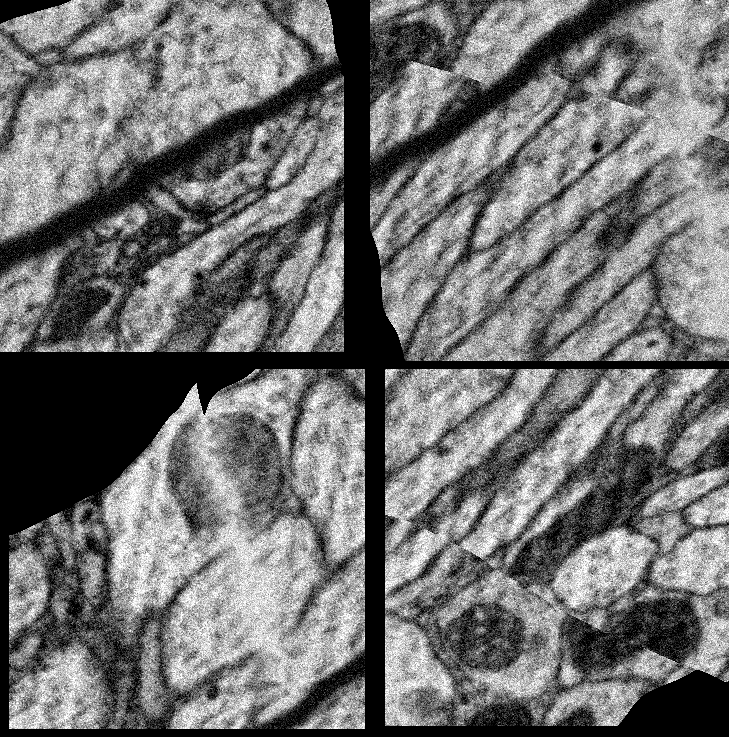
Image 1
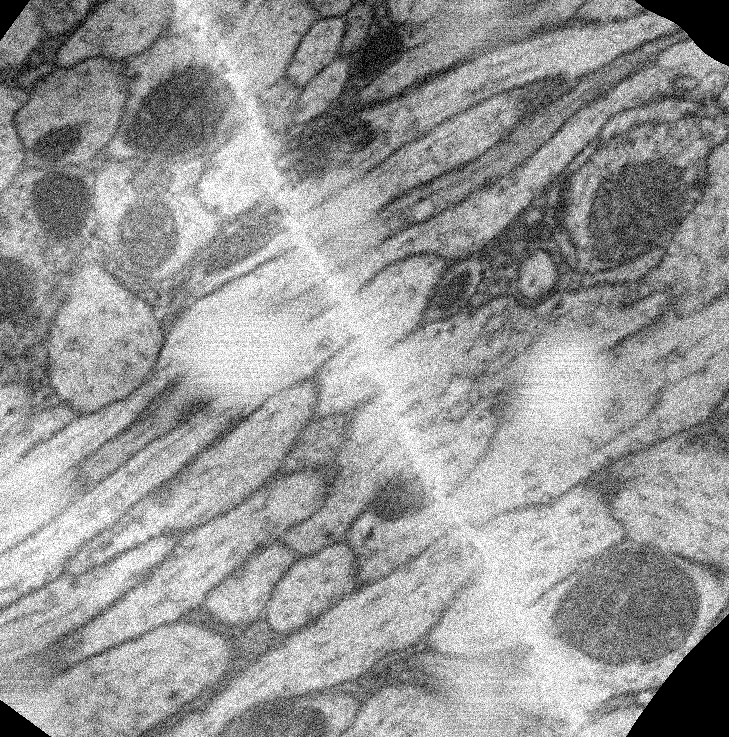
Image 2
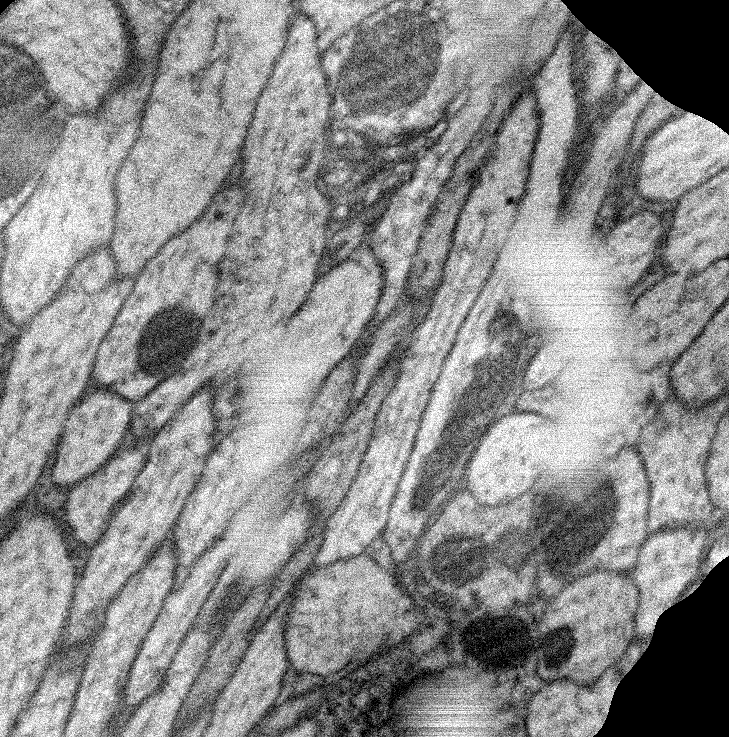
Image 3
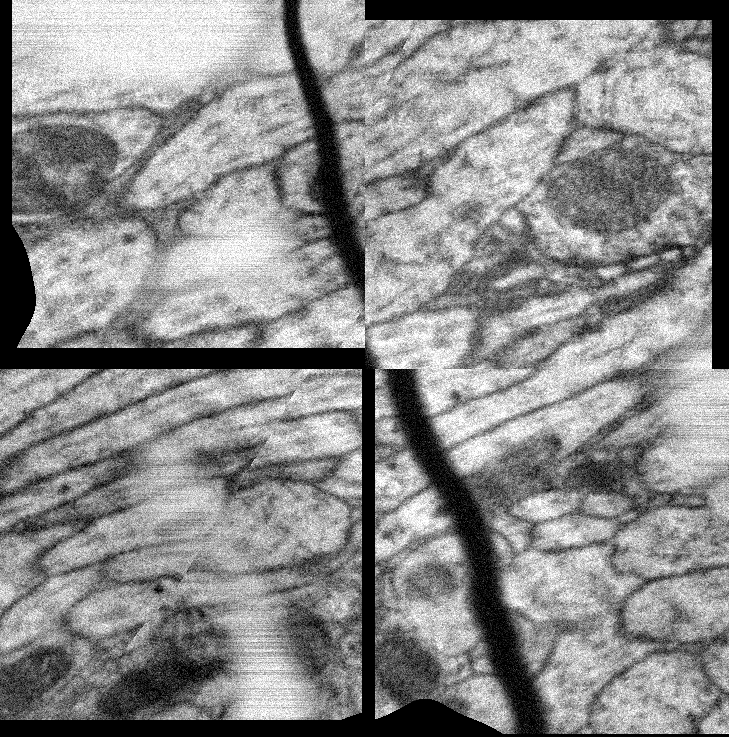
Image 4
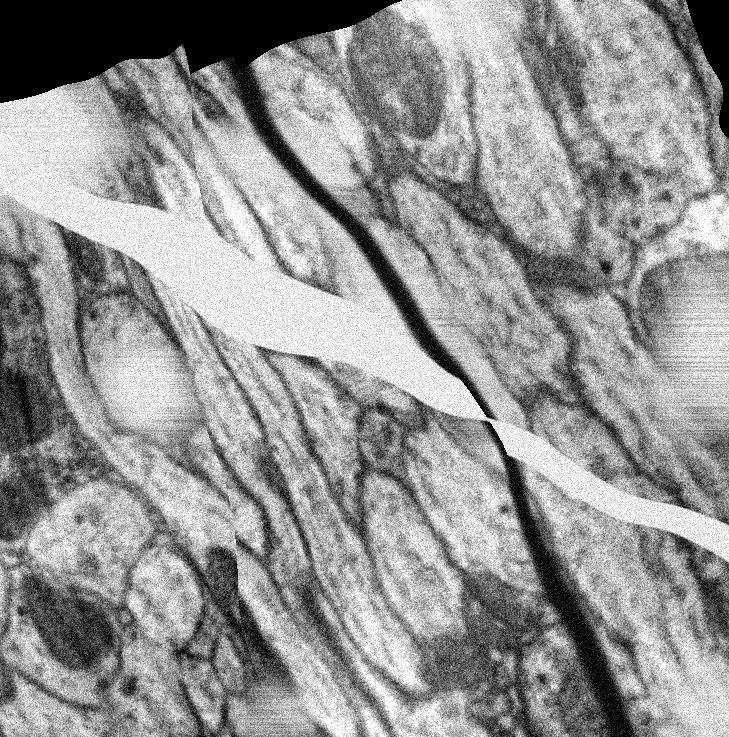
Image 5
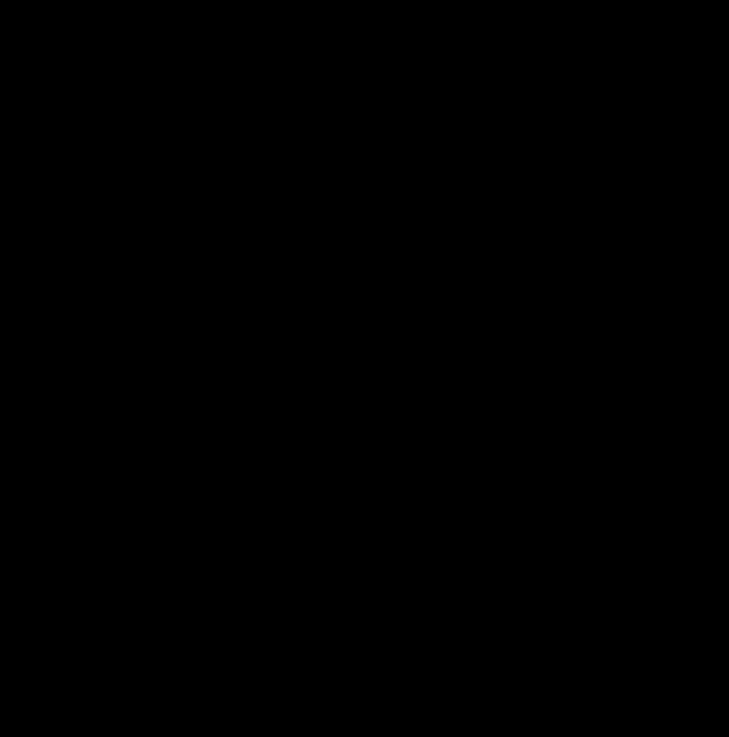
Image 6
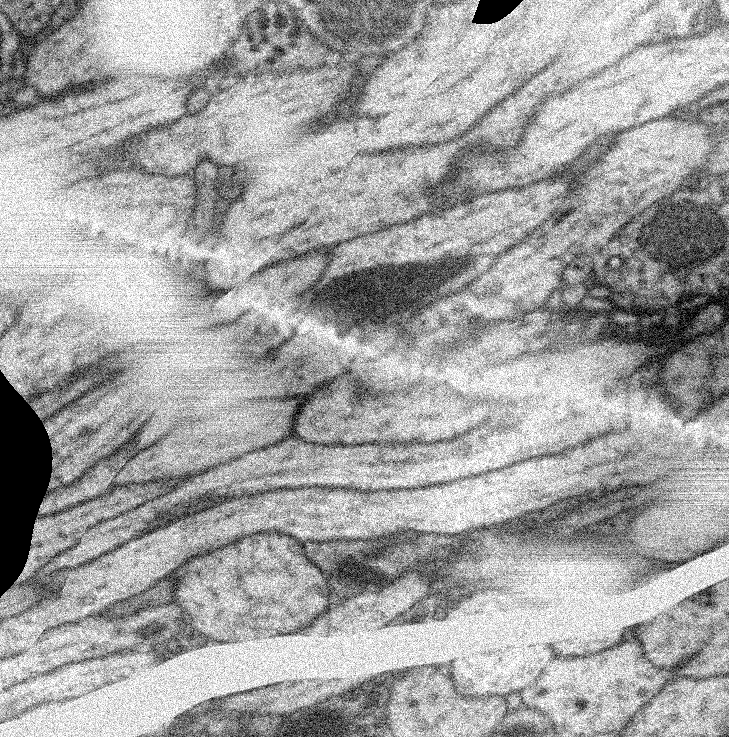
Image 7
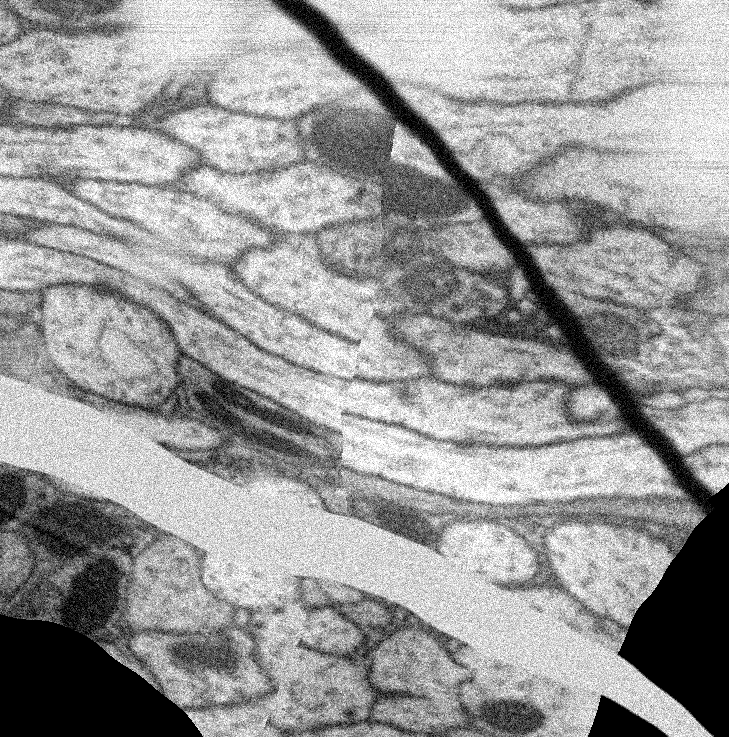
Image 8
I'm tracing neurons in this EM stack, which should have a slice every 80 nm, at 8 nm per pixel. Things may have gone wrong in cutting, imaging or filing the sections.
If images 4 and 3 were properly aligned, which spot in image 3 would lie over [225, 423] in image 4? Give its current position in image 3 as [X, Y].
[229, 591]

